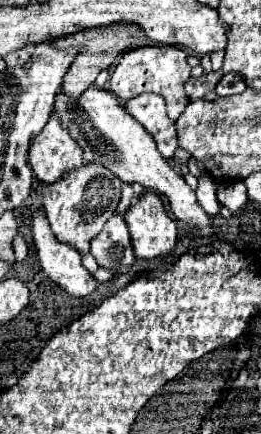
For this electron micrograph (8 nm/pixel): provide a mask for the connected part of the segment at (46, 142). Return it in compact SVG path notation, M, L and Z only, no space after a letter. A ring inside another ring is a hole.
M55 115L29 147L29 163L35 177L43 183L55 183L65 173L85 165L83 151Z

